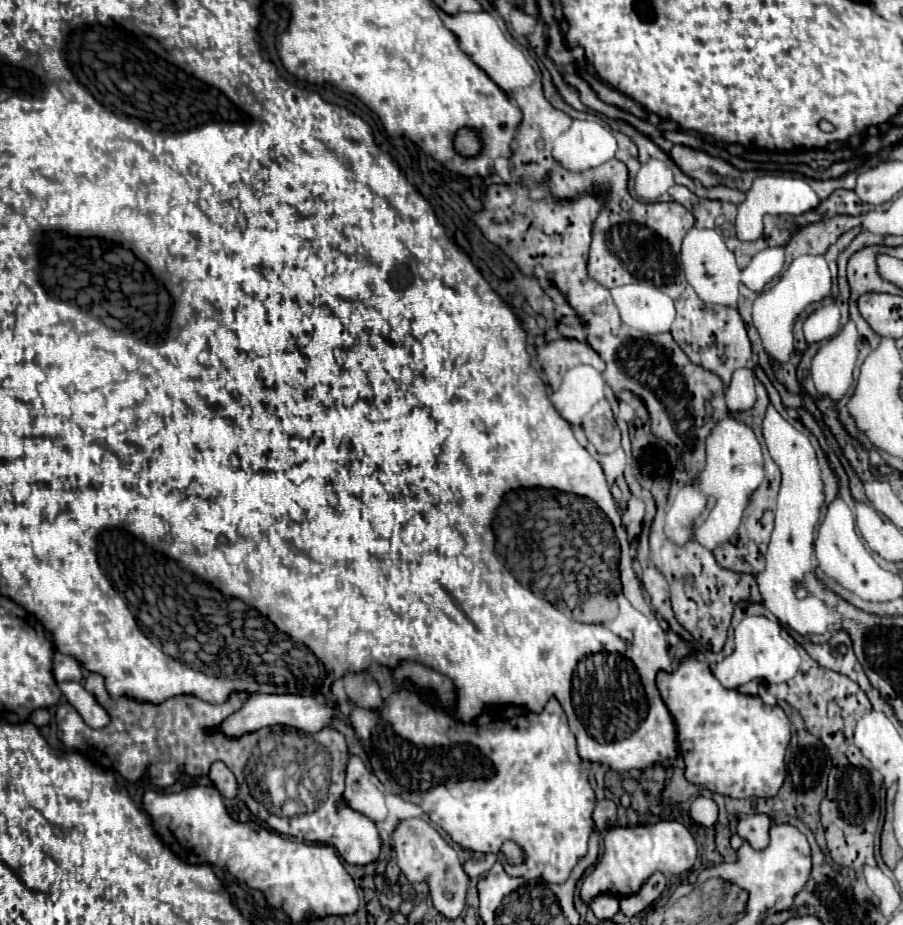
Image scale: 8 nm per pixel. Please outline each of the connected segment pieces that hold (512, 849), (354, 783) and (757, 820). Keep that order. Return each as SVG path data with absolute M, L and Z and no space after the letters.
M507 841L507 843L503 845L501 851L505 853L505 857L507 857L511 863L519 863L519 861L523 861L523 849L517 847L513 841Z
M351 757L349 759L349 765L347 765L347 781L345 781L345 801L359 813L367 815L371 821L379 823L379 821L385 821L387 817L387 807L385 804L385 795L381 790L383 784L375 777L374 773L371 773L365 767L365 763L361 761L361 757Z
M753 813L739 819L737 835L749 841L753 849L765 849L769 845L769 827L771 819L765 813Z

